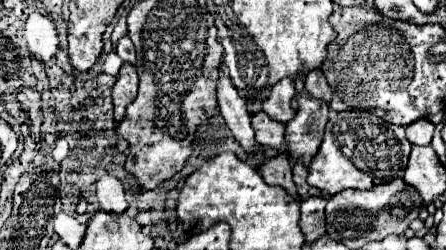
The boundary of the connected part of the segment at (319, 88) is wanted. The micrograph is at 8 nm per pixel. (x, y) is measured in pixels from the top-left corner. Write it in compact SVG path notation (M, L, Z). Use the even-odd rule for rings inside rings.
M313 70L311 74L307 74L305 88L309 88L309 94L313 94L313 98L319 98L325 104L329 104L329 100L331 100L331 88L329 88L329 84L327 84L327 80L325 80L321 70Z

